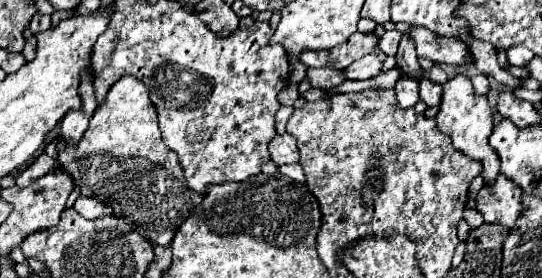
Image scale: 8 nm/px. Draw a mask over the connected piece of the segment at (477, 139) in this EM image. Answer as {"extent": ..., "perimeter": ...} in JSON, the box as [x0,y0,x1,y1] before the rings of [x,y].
{"extent":[436,76,500,186],"perimeter":[[[454,76],[444,86],[442,104],[436,114],[436,126],[444,134],[448,134],[448,138],[452,140],[452,146],[456,150],[460,150],[464,156],[474,158],[482,164],[480,176],[484,178],[484,186],[492,186],[496,182],[498,172],[500,172],[500,160],[496,156],[496,150],[488,144],[488,136],[494,130],[494,116],[492,116],[492,108],[488,104],[488,98],[474,94],[472,82],[468,76]]]}

